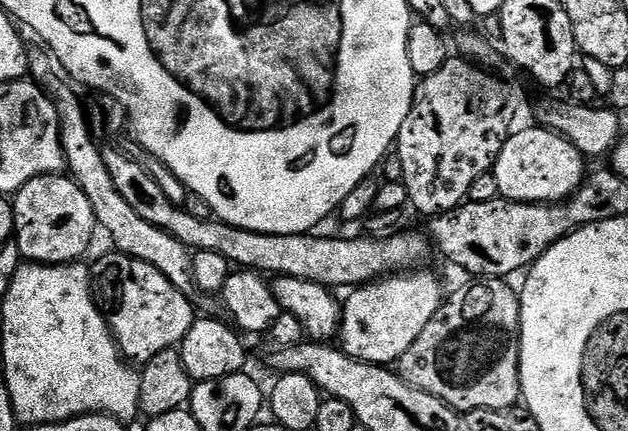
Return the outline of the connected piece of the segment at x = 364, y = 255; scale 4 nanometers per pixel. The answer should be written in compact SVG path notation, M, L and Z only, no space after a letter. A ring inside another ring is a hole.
M103 149L101 153L108 176L112 176L112 184L116 184L116 192L124 196L124 204L128 204L142 219L148 220L148 224L156 224L156 228L174 237L190 252L217 252L234 268L253 270L263 276L299 278L327 288L357 288L395 272L409 271L413 262L422 262L426 258L427 239L418 234L394 232L389 236L370 236L374 238L310 238L314 236L309 233L265 234L221 220L200 220L196 216L188 216L186 210L179 208L140 163L133 162L118 150Z

